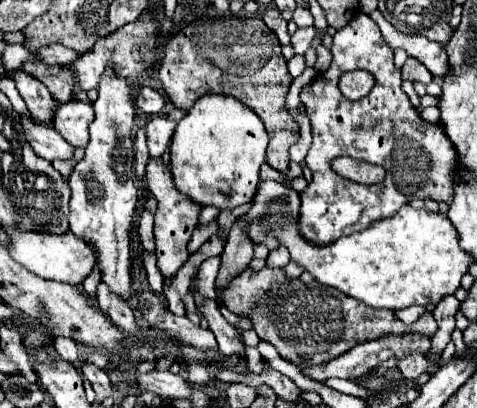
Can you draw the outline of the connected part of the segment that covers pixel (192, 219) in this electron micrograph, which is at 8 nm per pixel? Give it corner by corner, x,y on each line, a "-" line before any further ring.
148,159
146,163
146,183
150,193
154,195
158,207
156,207
156,219
154,219
154,237
156,237
156,255
158,255
158,269
166,279
172,279
176,271
186,263
188,259
188,241
192,237
192,231
198,227
198,211
202,205
192,203
190,197
182,195
174,187
174,179
170,173
170,165
160,159

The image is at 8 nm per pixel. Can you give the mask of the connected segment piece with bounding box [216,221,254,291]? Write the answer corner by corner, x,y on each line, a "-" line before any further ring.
234,223
230,233
228,233
228,243
224,247
222,257
222,265
220,265
220,273
216,279
216,287
220,291
220,287
226,287
230,283
230,279
234,279
240,271
244,271
252,257
254,257
254,243
250,243
248,235
246,235
246,223

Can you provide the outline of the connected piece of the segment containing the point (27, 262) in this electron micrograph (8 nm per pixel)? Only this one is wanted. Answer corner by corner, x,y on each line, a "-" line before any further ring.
16,227
12,233
6,233
6,235
10,237
12,259
16,259
22,267
40,275
42,279
61,281
80,287
82,279
92,271
92,265
96,263
92,249
72,233
50,235
46,231
24,231

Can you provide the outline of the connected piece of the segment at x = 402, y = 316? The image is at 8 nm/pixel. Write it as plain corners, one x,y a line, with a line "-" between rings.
414,305
414,307
406,307
406,309
398,311
398,319
404,321
404,323
414,323
424,311
426,311
426,307
418,307
418,305

